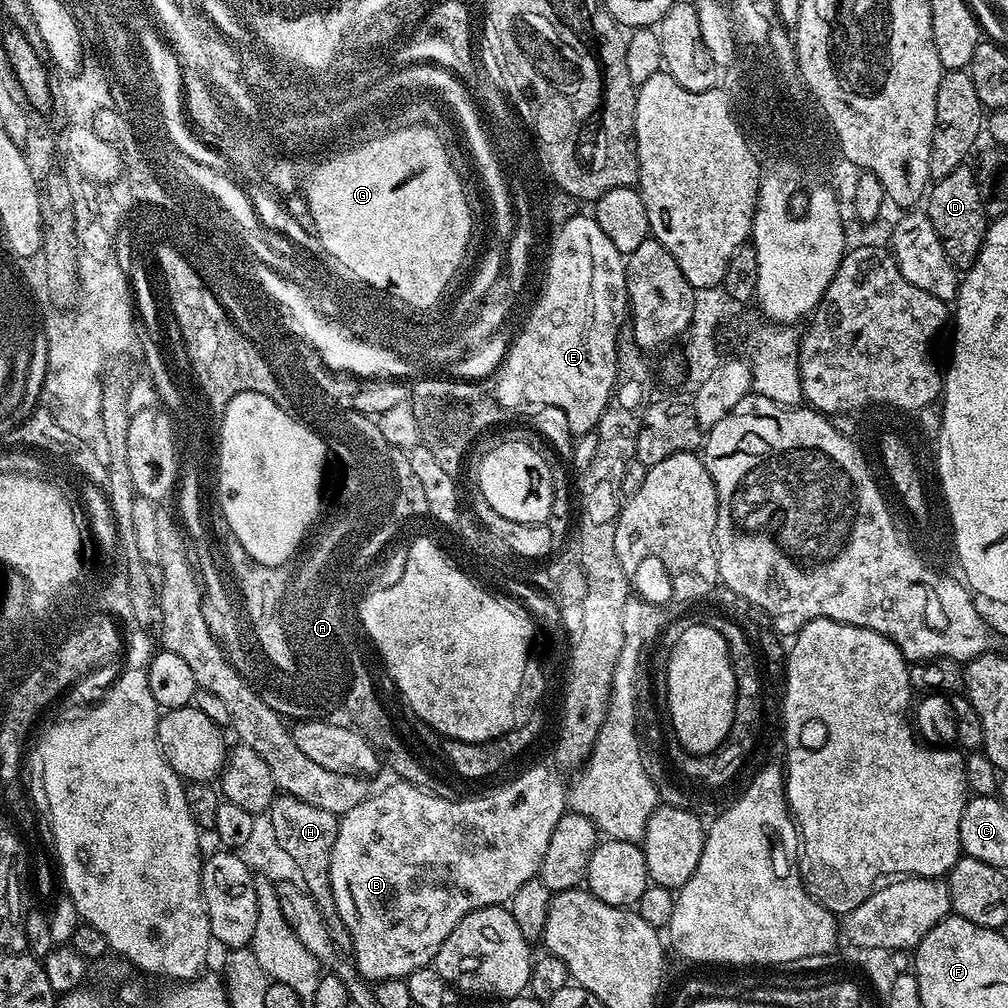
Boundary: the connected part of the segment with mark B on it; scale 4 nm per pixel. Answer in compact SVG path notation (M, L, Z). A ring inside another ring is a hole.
M528 768L517 780L509 782L505 788L492 792L489 796L476 796L473 800L446 799L407 782L392 784L380 793L369 795L354 810L339 817L338 838L334 838L334 850L330 858L330 886L334 894L334 902L338 906L338 914L342 914L342 922L352 935L351 955L356 956L356 968L371 982L382 980L398 980L407 978L411 972L419 968L429 967L435 961L442 942L470 914L479 908L495 908L509 903L526 882L537 879L540 863L546 854L546 846L550 846L550 834L554 834L554 826L564 817L566 811L566 784L560 781L559 771L551 772L548 768Z

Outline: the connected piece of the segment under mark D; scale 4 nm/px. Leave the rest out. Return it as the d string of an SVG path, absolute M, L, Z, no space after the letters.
M961 166L946 174L946 178L935 181L926 196L926 211L952 263L960 270L971 268L984 244L984 235L988 233L990 223L985 201L980 199L975 171L971 167Z

